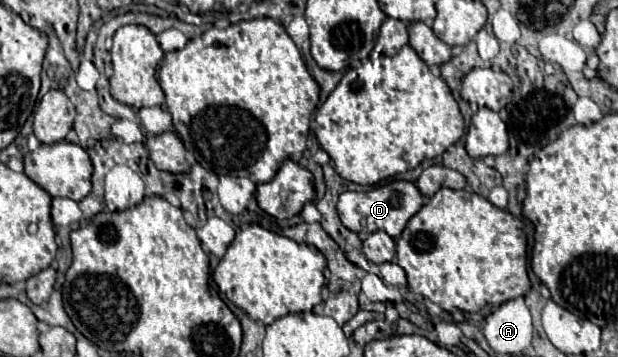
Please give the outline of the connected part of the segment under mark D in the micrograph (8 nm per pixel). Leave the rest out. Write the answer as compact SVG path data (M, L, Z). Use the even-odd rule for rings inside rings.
M390 181L368 191L346 191L338 199L340 221L354 233L386 231L390 237L398 237L406 227L408 219L416 215L424 199L412 181Z

